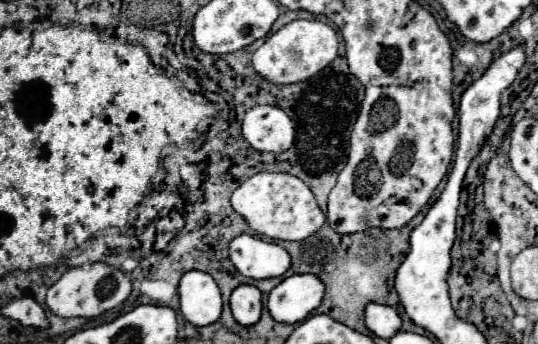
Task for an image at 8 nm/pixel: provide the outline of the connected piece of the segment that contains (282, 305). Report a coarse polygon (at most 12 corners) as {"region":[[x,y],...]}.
{"region":[[314,274],[284,278],[268,296],[276,322],[314,312],[324,284]]}

